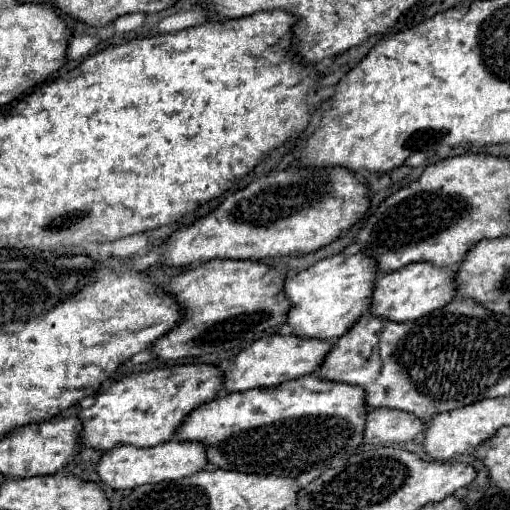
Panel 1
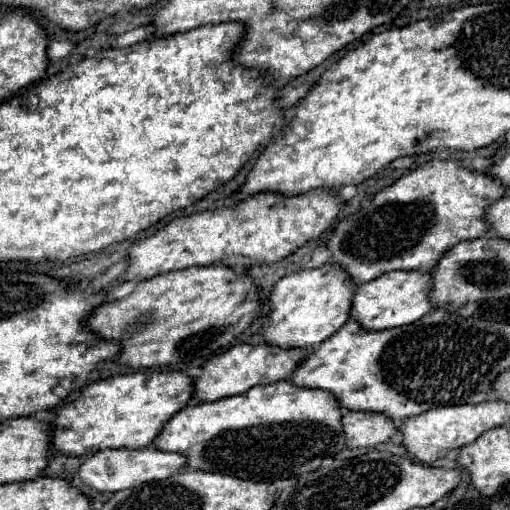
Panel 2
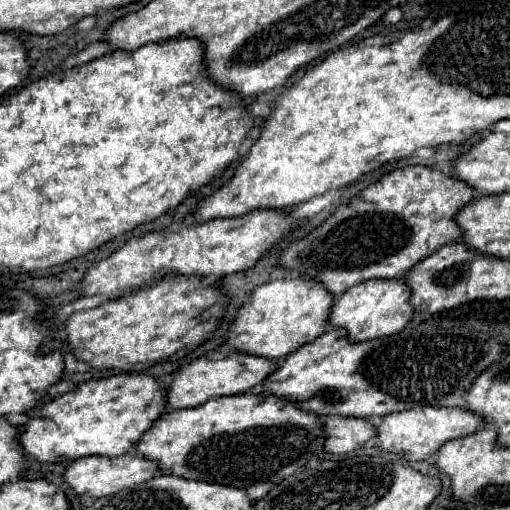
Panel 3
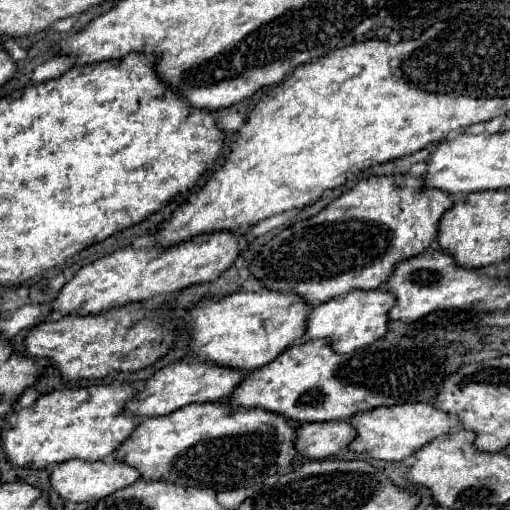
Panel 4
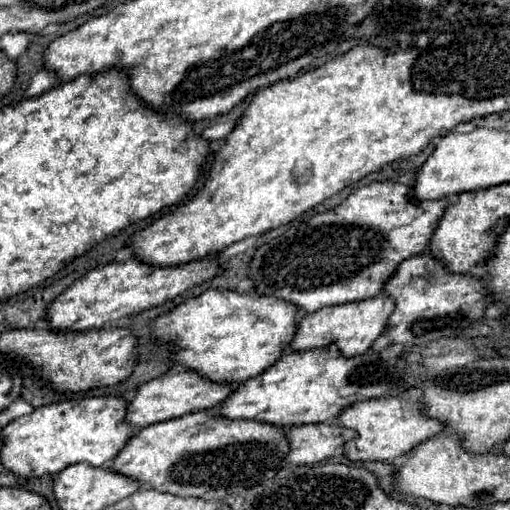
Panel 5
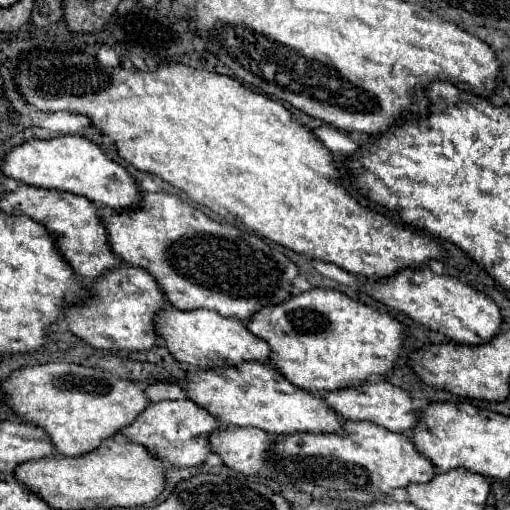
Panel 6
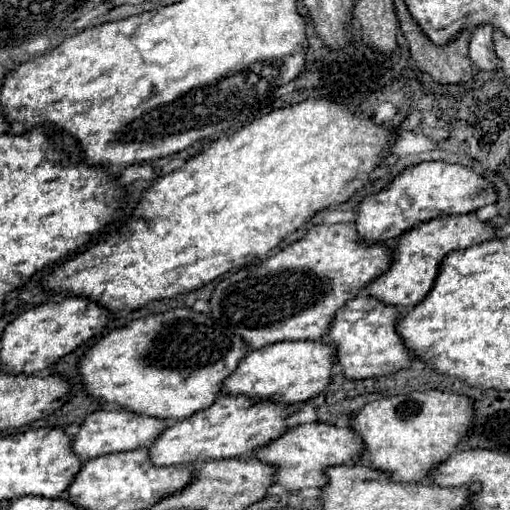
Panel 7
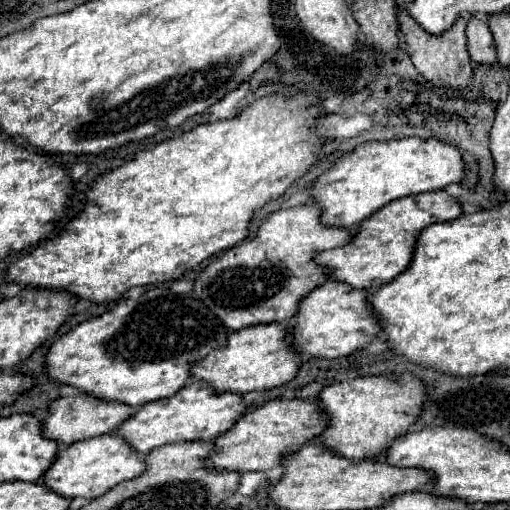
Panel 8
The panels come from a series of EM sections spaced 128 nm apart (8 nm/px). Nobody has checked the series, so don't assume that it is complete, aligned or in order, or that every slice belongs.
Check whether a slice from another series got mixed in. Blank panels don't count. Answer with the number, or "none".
none

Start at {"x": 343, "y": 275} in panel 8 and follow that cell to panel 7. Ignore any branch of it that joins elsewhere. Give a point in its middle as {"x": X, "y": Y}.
{"x": 417, "y": 257}

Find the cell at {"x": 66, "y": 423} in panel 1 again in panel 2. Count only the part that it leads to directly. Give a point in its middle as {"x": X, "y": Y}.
{"x": 18, "y": 450}

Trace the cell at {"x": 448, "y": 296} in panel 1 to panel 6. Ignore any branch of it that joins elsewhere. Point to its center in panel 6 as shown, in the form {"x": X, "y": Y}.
{"x": 201, "y": 338}

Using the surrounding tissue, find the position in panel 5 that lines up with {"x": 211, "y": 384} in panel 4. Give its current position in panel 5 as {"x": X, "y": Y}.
{"x": 228, "y": 384}

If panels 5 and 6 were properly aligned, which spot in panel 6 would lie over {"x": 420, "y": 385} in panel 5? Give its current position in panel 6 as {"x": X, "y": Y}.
{"x": 106, "y": 387}

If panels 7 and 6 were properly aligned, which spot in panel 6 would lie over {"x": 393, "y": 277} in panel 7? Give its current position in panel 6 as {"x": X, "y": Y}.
{"x": 125, "y": 253}

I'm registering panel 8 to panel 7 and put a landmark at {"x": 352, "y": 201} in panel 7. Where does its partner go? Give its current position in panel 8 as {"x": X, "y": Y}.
{"x": 342, "y": 178}

